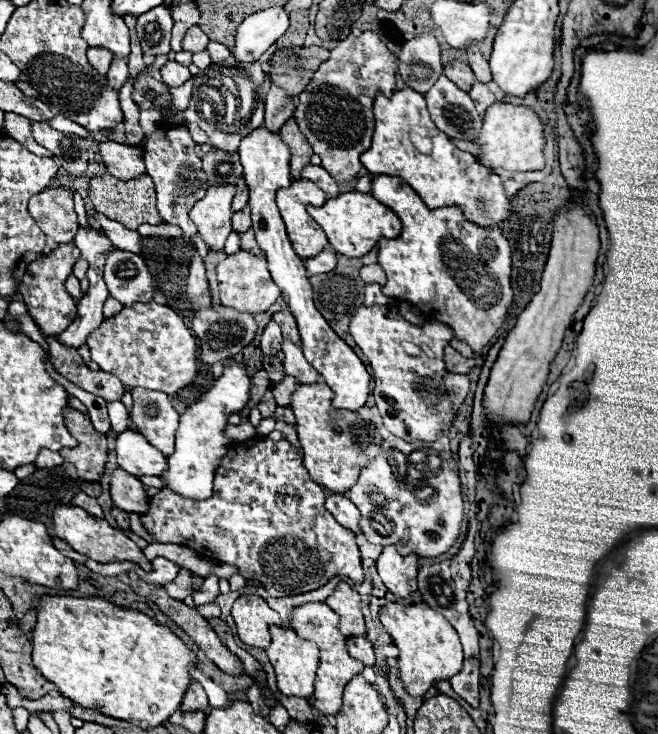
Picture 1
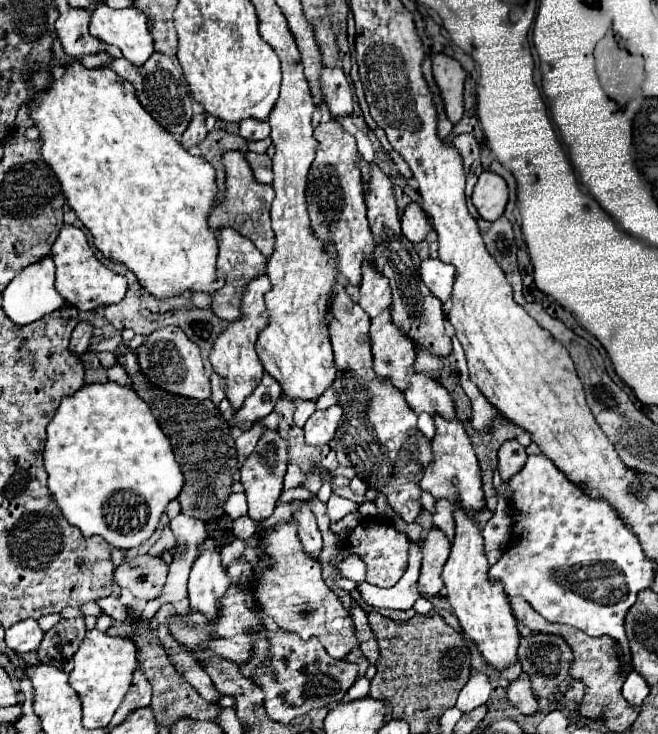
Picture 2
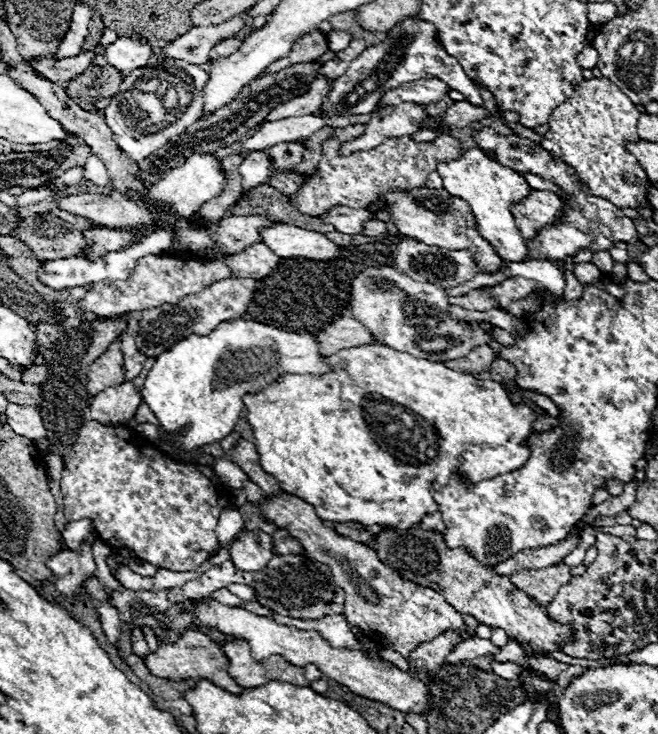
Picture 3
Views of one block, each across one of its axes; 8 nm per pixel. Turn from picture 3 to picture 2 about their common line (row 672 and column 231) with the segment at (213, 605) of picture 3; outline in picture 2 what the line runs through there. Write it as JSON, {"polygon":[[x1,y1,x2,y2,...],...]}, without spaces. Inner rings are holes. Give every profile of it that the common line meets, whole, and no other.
{"polygon":[[266,274,262,278,256,278,254,282,250,282,250,286,246,288,246,294,242,298,244,318,230,322,230,326,222,332,222,336,218,336,218,342,214,344,214,350,210,354,214,372,224,378,224,392,226,392,226,398,234,412,238,412,242,408,246,396,250,396,250,392,258,386,258,382,262,380,262,374,264,374,264,366,254,350,254,344,258,340,260,330,264,330,268,326,268,312,266,312,266,304,264,304,266,290,270,290,270,280]]}

